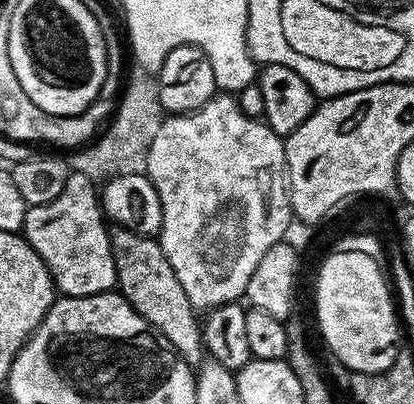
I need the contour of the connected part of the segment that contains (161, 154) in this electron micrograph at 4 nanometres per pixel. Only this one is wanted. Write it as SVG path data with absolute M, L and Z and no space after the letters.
M216 94L204 105L194 112L184 112L181 114L170 114L163 119L160 130L156 130L156 138L152 138L152 146L148 150L146 159L145 175L149 176L156 194L160 198L162 207L162 231L160 233L160 243L176 278L180 278L180 286L184 286L184 294L188 294L188 302L195 310L209 310L216 308L216 294L214 302L208 302L208 288L216 292L216 288L224 288L224 284L242 284L240 294L245 297L248 278L252 278L252 270L256 270L260 258L272 250L272 246L283 243L286 231L290 228L292 221L292 209L290 206L290 190L288 187L288 177L286 174L286 145L283 137L277 136L265 119L244 114L244 110L238 107L237 99L230 94Z

